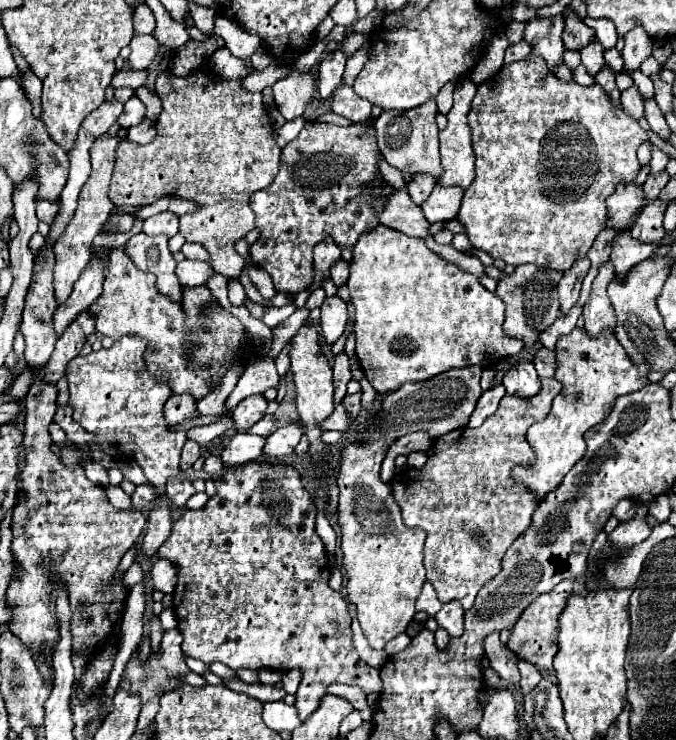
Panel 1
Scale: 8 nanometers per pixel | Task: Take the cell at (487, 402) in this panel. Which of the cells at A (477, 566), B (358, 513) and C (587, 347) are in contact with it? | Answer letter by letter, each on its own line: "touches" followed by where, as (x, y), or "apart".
A: touches (488, 417)
B: touches (474, 408)
C: apart

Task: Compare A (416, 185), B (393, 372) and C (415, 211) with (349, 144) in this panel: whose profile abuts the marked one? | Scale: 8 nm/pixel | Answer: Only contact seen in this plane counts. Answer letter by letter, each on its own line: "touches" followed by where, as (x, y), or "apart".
A: apart
B: touches (363, 235)
C: touches (383, 205)

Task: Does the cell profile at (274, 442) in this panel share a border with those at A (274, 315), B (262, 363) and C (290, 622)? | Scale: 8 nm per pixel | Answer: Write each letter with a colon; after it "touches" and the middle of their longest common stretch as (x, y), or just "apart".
A: apart
B: apart
C: touches (274, 460)

